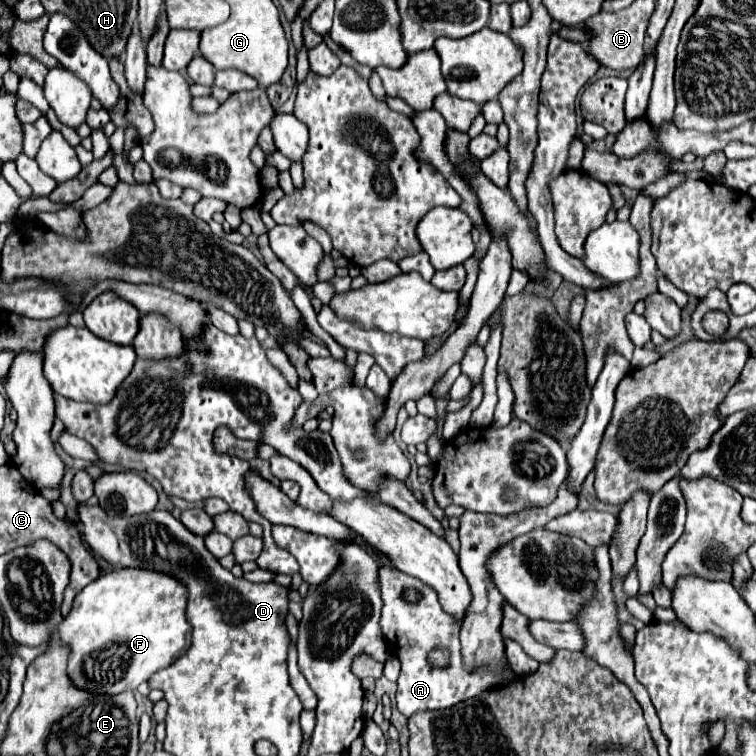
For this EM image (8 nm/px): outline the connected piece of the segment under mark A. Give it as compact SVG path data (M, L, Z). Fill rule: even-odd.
M381 567L379 569L379 583L381 583L381 597L383 597L383 615L381 615L381 629L387 643L393 647L391 651L399 655L401 661L401 675L397 679L397 709L411 717L417 711L433 711L433 709L447 709L465 699L471 699L487 689L493 689L501 683L511 681L515 675L513 671L493 673L493 671L475 671L467 673L461 665L461 647L459 647L459 623L453 621L439 605L437 593L421 583L415 577L409 577L397 569ZM405 589L415 589L421 595L421 601L409 603L403 599ZM433 649L447 649L449 663L445 667L435 667L429 661L429 653Z

